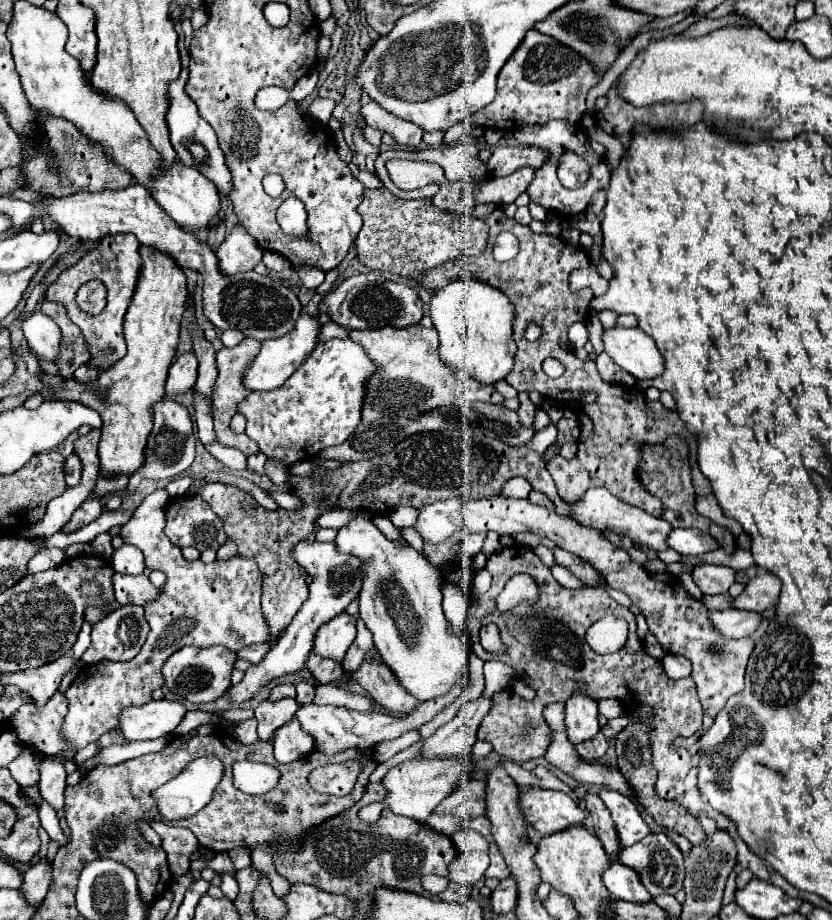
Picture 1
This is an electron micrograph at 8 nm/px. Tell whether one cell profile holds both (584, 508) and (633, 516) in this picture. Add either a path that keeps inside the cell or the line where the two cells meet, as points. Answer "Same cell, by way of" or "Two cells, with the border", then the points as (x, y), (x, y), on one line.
Same cell, by way of (609, 507)

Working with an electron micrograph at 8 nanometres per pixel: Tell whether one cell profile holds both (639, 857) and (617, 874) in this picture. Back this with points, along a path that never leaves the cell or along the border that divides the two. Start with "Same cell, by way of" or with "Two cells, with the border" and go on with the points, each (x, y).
Two cells, with the border (615, 861), (625, 865), (625, 867), (634, 869), (639, 874), (639, 879), (643, 882), (645, 889), (654, 898)

